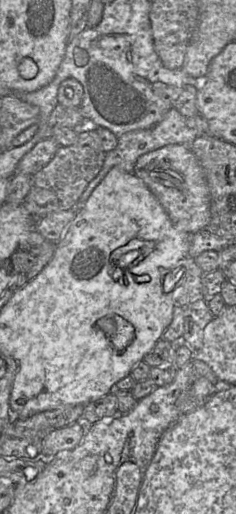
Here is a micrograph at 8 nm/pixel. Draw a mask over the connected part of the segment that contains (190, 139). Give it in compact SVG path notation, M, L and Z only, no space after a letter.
M172 107L164 116L164 118L156 124L154 127L144 130L130 131L118 138L118 144L116 148L112 151L106 153L106 158L103 167L99 174L88 184L87 188L81 195L78 205L83 205L94 189L101 183L105 178L107 173L114 167L119 167L127 173L134 173L134 167L137 159L153 150L160 149L162 147L181 144L185 146L191 146L195 139L197 138L197 133L195 130L188 127L186 124L186 117L184 117L178 110Z

